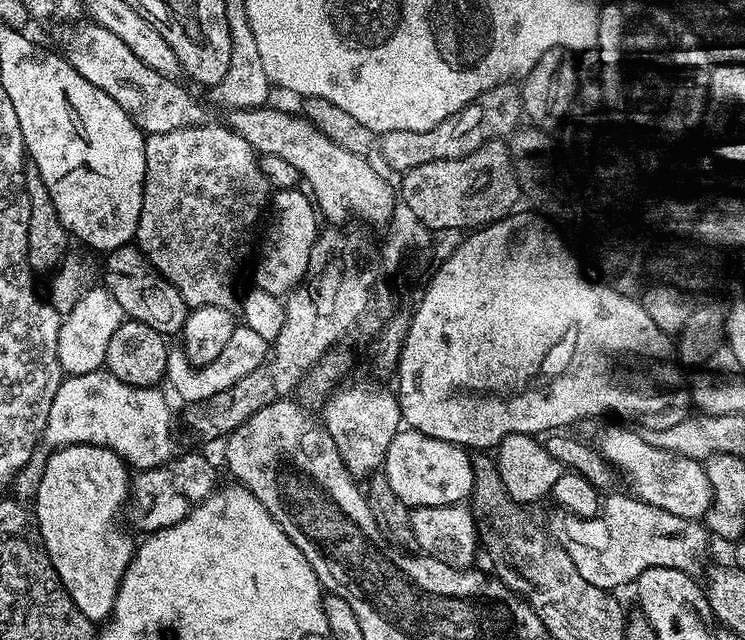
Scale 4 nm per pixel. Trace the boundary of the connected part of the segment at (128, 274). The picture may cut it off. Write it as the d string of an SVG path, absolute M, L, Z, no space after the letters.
M135 243L123 244L103 257L104 280L102 287L111 294L114 302L122 306L125 317L138 322L146 322L154 330L161 332L165 338L183 333L184 323L190 311L182 298L178 286L174 286L148 261L144 251Z

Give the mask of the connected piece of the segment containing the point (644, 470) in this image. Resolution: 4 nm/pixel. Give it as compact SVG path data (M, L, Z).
M628 428L602 433L598 451L619 475L620 472L624 475L625 482L632 487L631 495L645 505L670 510L670 514L678 514L678 518L703 521L712 505L712 487L705 465L670 450L650 446L643 434Z

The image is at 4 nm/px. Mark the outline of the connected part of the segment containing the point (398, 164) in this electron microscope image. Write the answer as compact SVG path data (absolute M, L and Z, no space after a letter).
M512 82L499 84L430 130L390 130L383 133L378 140L378 153L396 174L414 170L414 166L422 166L426 162L466 158L466 154L474 154L474 150L483 148L491 140L511 137L521 127L523 116L524 103L520 97L520 88Z

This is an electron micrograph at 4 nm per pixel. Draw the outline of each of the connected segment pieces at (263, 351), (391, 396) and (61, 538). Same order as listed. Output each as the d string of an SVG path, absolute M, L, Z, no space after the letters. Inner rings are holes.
M238 326L234 334L230 334L230 342L214 358L214 362L206 362L202 365L195 365L188 359L188 355L183 350L172 350L168 353L166 362L167 383L172 383L172 388L188 404L196 404L199 400L214 398L214 394L222 394L222 390L230 390L241 380L246 378L246 374L254 374L258 366L262 366L270 355L269 341L264 340L255 330Z
M372 378L347 384L337 387L323 401L322 423L330 438L334 438L334 446L338 446L338 454L342 454L342 462L349 474L353 478L368 478L381 471L386 450L390 450L390 442L394 442L396 435L402 430L400 401L393 389L391 392L384 388L388 386Z
M71 444L55 449L44 461L44 473L34 497L42 542L62 586L66 586L66 594L93 622L104 622L112 616L120 580L138 547L137 541L132 541L133 533L120 525L121 509L129 500L130 468L112 449Z

